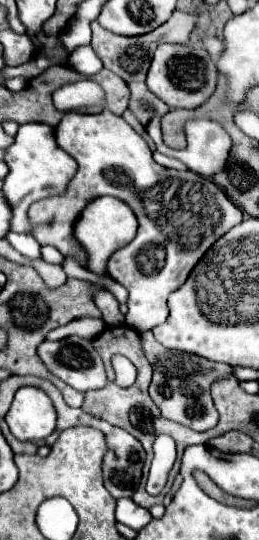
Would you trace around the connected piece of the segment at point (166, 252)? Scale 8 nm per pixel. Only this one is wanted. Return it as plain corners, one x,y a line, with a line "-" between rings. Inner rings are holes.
103,111
99,115
65,113
63,121
55,127
55,137
57,137
59,147
63,151
67,151
71,157
75,157
75,161
79,163
79,171
71,179
71,183
63,195
49,197
49,199
43,199
43,201
37,201
35,205
31,205
31,209
29,209
29,217
31,217
31,225
33,225
31,235
41,245
55,246
64,257
67,255
75,257
79,264
86,268
87,254
71,233
75,219
85,209
85,205
95,197
113,195
113,197
125,201
133,209
133,213
139,221
139,231
127,247
121,247
111,255
107,273
111,279
115,279
129,291
129,301
127,301
129,313
125,315
125,323
129,327
133,327
135,331
149,331
169,317
169,309
167,309
169,293
179,289
187,281
193,265
227,229
239,225
239,221
243,219
243,213
239,207
235,207
231,201
227,201
225,193
211,179
201,177
193,171
167,169
167,167
161,167
159,163
155,163
153,153
151,153
149,145
145,143
145,139
139,133
135,133
133,127
127,125
123,117
117,117
111,111

